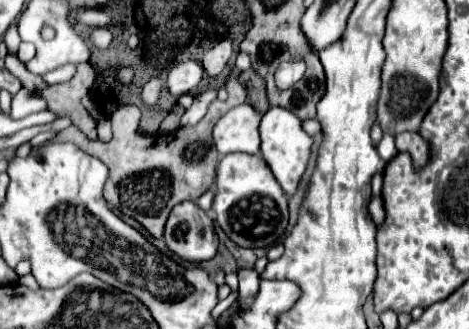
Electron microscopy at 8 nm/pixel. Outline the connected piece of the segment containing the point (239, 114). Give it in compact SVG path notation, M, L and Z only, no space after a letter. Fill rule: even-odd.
M242 103L234 109L230 109L214 127L214 143L220 155L228 155L234 151L244 151L244 153L258 153L260 151L260 119L262 113L258 113L250 103Z

